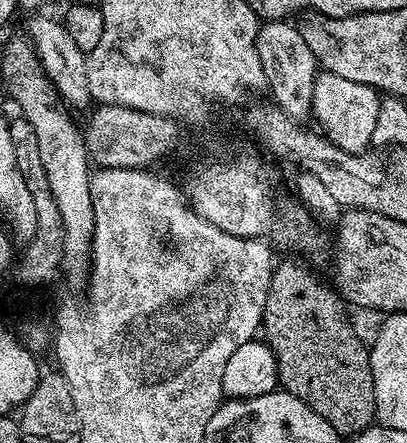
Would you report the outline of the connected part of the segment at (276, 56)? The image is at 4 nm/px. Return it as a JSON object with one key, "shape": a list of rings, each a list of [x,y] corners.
{"shape":[[[273,19],[261,22],[256,48],[258,61],[262,61],[262,73],[266,80],[267,90],[272,90],[271,102],[286,113],[286,117],[297,121],[307,120],[312,113],[314,81],[318,74],[318,64],[310,45],[302,41],[300,27],[295,22]]]}

